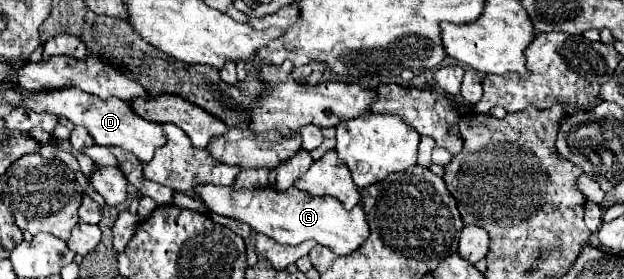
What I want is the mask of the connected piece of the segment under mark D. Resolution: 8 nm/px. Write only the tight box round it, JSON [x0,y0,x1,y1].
[24,88,166,162]

